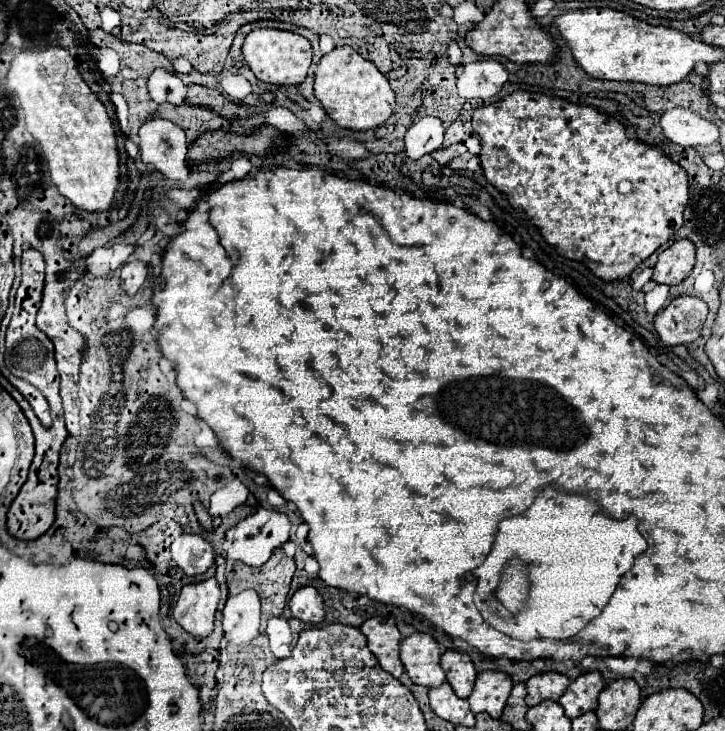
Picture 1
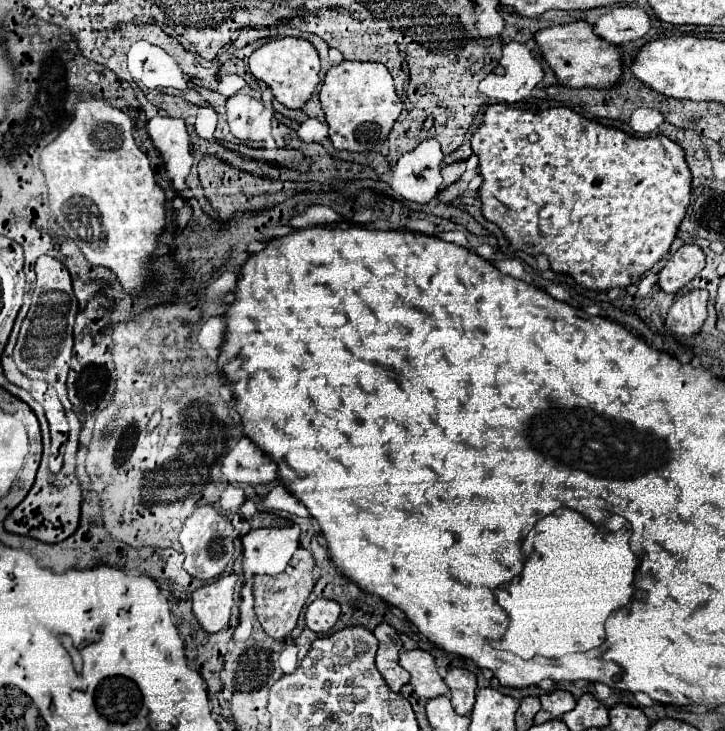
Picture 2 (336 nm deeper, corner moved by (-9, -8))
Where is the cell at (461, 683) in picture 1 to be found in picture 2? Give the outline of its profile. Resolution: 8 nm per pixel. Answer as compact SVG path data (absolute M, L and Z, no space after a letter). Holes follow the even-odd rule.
M453 667L447 671L445 681L449 685L449 699L457 715L471 715L475 693L477 693L477 677L461 667Z

